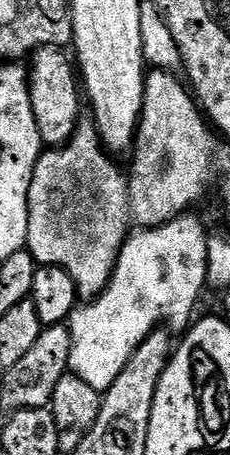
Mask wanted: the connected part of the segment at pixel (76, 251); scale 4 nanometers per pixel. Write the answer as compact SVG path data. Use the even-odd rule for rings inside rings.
M153 71L145 78L141 120L137 123L137 136L131 146L133 162L129 165L129 178L113 166L114 158L97 139L74 139L60 147L46 148L35 163L27 195L27 251L38 266L54 265L67 271L82 302L88 303L105 292L113 279L117 258L122 256L134 230L138 227L154 229L156 225L165 225L176 217L188 214L192 210L189 208L209 189L209 180L213 177L214 134L211 131L209 134L205 127L206 120L190 90L173 77L174 74L169 71Z

